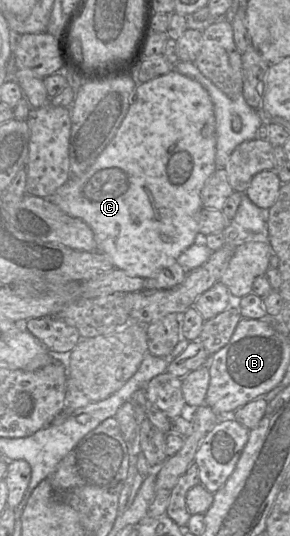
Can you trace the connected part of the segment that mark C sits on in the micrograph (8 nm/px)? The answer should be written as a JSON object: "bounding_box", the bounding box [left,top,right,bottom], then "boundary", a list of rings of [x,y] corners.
{"bounding_box":[47,70,217,279],"boundary":[[[172,70],[150,81],[137,84],[125,118],[113,139],[98,156],[96,161],[80,177],[70,176],[67,182],[47,199],[69,216],[81,219],[92,229],[97,243],[97,250],[107,254],[111,258],[115,268],[125,271],[130,276],[141,277],[143,279],[151,278],[162,268],[175,263],[182,252],[192,244],[205,244],[207,235],[199,233],[198,224],[200,212],[204,207],[201,190],[208,178],[217,169],[215,155],[215,114],[214,106],[207,90],[196,80]]]}

